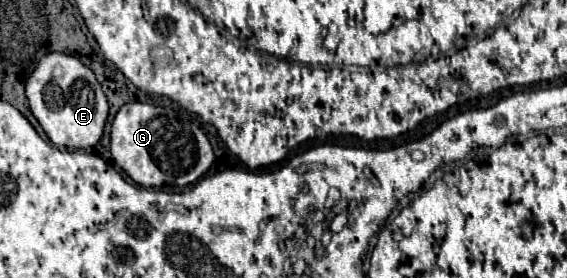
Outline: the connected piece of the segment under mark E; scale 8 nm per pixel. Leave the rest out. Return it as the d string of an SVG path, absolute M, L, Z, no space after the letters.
M60 52L46 54L26 82L26 96L34 118L58 148L84 150L100 142L108 118L108 102L94 72L78 58Z

